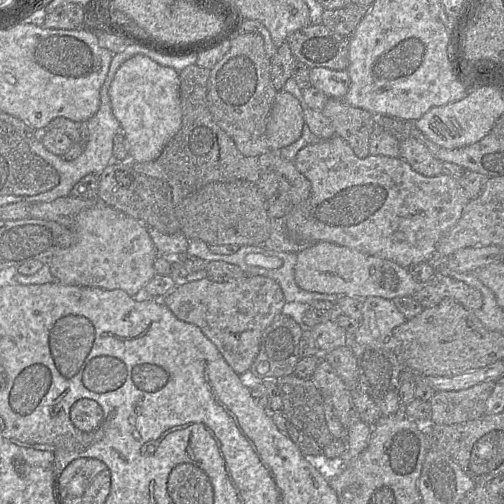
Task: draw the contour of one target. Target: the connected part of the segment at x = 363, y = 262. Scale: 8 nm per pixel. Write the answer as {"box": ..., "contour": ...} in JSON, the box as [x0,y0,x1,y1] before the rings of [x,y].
{"box":[295,242,422,300],"contour":[[[329,242],[311,244],[297,253],[295,282],[302,290],[309,292],[353,298],[373,296],[388,300],[396,297],[411,297],[422,285],[410,275],[408,269],[393,261]]]}

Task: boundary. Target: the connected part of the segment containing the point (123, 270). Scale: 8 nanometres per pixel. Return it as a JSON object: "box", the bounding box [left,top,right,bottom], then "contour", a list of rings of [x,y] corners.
{"box":[48,201,158,298],"contour":[[[97,201],[93,207],[82,210],[70,228],[75,232],[75,242],[48,260],[50,272],[56,282],[72,286],[99,287],[106,290],[121,289],[133,298],[156,275],[154,261],[158,256],[157,249],[148,233],[147,226],[135,218],[103,201]]]}

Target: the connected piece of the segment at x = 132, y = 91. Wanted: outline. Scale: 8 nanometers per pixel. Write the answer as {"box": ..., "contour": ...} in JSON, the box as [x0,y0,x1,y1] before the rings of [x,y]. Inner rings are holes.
{"box":[108,54,182,165],"contour":[[[136,54],[132,56],[131,58],[127,59],[125,62],[123,62],[122,65],[118,68],[110,84],[108,94],[110,98],[111,109],[112,109],[113,115],[120,123],[124,137],[127,139],[129,143],[128,160],[122,160],[122,161],[128,161],[133,165],[133,163],[135,162],[148,162],[148,161],[153,161],[157,159],[161,155],[166,145],[170,142],[170,140],[177,134],[177,132],[181,128],[182,109],[181,109],[181,101],[180,101],[179,73],[176,72],[171,67],[161,66],[157,62],[150,59],[148,56],[145,56],[143,54]]]}

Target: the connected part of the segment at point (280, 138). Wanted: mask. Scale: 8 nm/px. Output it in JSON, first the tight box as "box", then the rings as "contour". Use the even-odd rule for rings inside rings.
{"box":[266,91,304,151],"contour":[[[277,91],[266,126],[271,151],[277,151],[300,138],[304,125],[303,107],[302,102],[292,94]]]}

